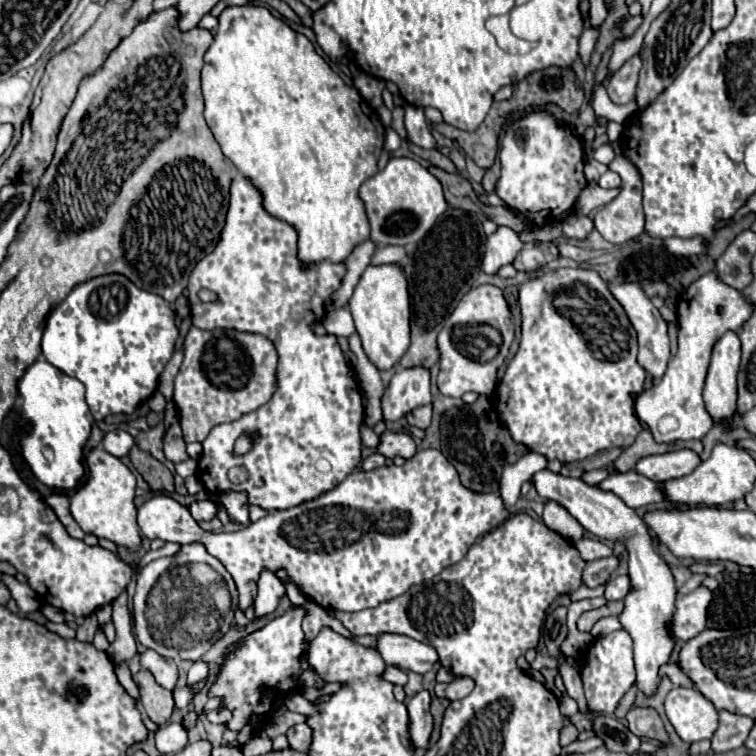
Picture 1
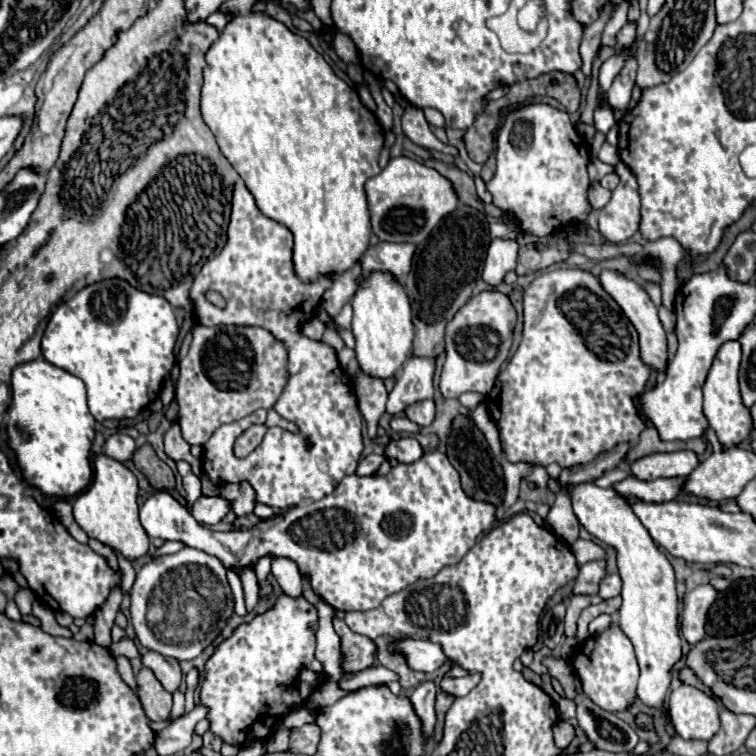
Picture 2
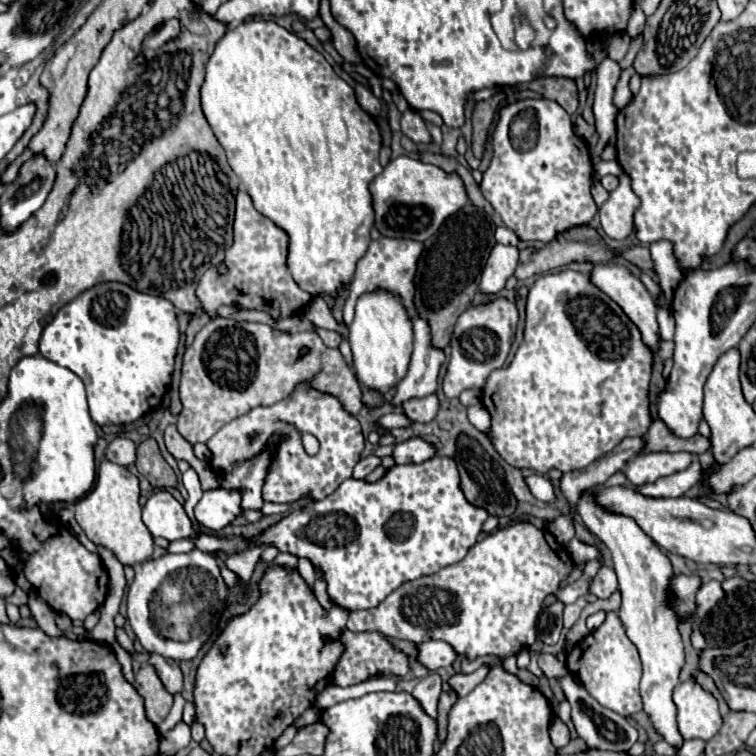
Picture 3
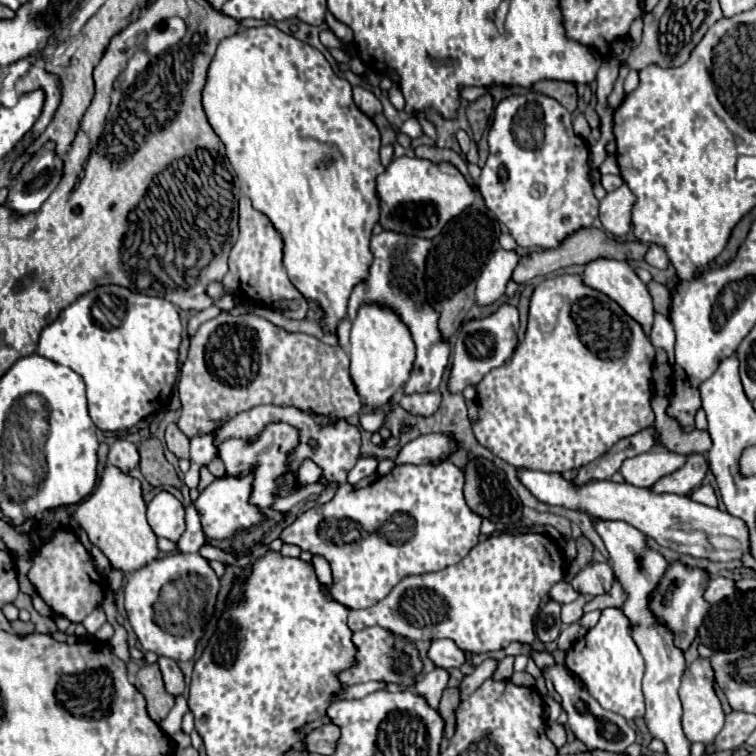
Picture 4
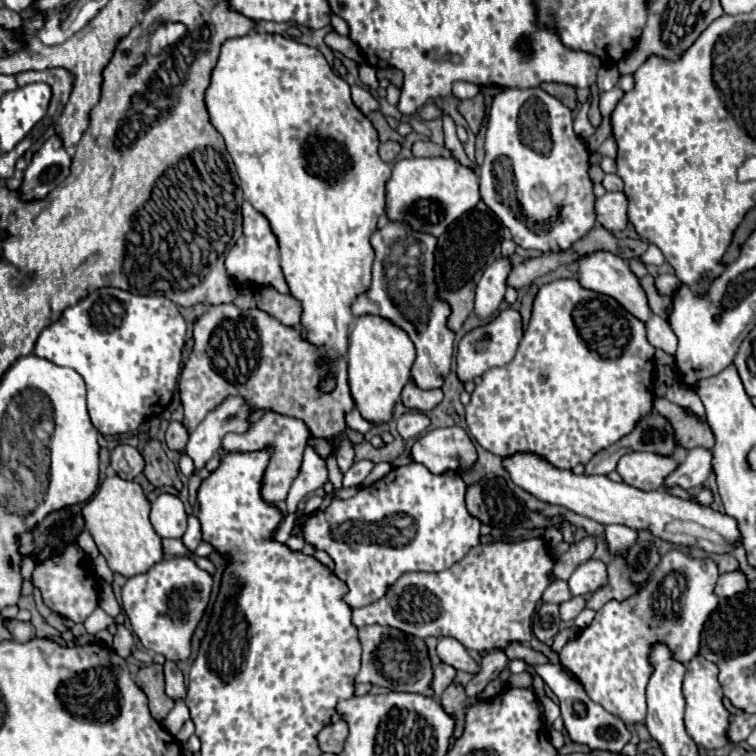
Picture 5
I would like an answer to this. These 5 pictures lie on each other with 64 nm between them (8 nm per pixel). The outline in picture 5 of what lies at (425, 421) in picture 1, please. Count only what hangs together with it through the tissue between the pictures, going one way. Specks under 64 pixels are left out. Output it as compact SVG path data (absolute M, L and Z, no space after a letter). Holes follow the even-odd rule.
M412 380L402 390L402 404L412 412L430 412L442 402L442 390L420 390Z

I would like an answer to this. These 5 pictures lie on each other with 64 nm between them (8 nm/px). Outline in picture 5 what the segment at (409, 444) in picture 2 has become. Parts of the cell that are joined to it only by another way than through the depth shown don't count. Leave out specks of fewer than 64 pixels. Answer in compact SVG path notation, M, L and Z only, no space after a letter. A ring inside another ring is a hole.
M438 428L414 442L410 448L410 460L440 474L472 466L476 460L476 450L470 436L462 428Z

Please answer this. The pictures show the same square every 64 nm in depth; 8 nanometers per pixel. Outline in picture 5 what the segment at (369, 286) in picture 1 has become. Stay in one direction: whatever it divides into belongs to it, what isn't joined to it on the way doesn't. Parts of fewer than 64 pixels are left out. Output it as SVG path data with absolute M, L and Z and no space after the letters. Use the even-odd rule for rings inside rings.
M364 314L358 316L350 332L348 348L348 382L356 408L372 424L386 422L392 416L392 406L400 398L404 384L410 380L410 368L416 358L416 348L408 334L388 318Z

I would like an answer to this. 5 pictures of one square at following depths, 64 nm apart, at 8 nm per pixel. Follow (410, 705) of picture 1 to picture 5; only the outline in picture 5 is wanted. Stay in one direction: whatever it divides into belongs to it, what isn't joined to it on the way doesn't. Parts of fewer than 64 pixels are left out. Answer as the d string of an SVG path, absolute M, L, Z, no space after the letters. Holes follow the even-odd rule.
M438 664L434 668L434 678L430 682L430 688L434 690L434 698L442 696L444 688L454 680L454 674L456 674L456 670L452 666L448 666L448 664Z

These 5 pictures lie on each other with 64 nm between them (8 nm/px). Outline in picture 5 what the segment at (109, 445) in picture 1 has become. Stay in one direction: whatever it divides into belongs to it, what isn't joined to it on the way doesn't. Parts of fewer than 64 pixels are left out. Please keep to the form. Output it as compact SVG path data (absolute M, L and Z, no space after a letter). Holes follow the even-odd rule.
M118 444L110 454L110 464L116 474L124 478L134 478L144 468L142 454L130 444Z

